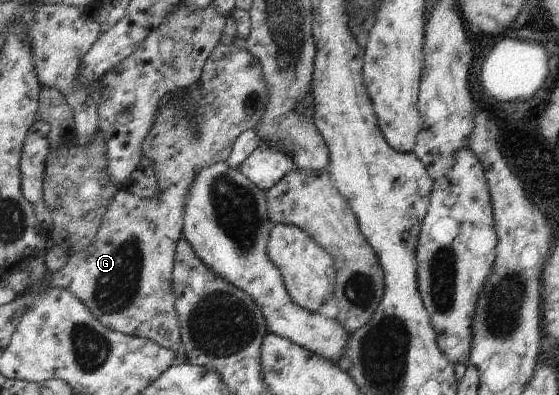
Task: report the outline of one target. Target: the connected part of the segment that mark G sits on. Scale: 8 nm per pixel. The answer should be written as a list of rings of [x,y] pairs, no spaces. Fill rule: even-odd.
[[[233,44],[222,45],[212,49],[205,62],[200,86],[204,90],[200,114],[184,114],[183,108],[176,108],[176,102],[170,102],[157,109],[155,122],[146,135],[142,145],[142,153],[153,157],[153,168],[158,182],[158,194],[152,198],[138,198],[125,190],[120,190],[102,216],[101,229],[95,243],[83,253],[70,255],[68,263],[57,272],[52,273],[50,286],[64,288],[74,294],[90,313],[112,331],[143,337],[152,340],[158,346],[172,350],[177,363],[186,362],[186,348],[182,346],[178,316],[175,313],[175,295],[173,292],[173,270],[175,269],[176,248],[183,239],[182,224],[184,204],[194,176],[212,164],[226,161],[232,152],[236,139],[249,130],[255,130],[262,114],[266,110],[268,92],[266,80],[262,72],[262,64],[246,49],[240,50]],[[212,91],[218,91],[218,102],[214,103]]]

